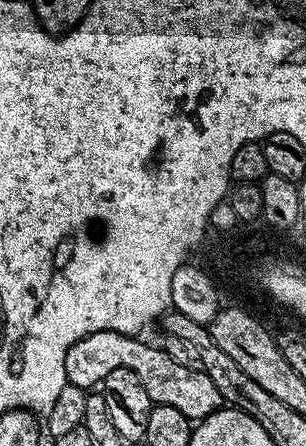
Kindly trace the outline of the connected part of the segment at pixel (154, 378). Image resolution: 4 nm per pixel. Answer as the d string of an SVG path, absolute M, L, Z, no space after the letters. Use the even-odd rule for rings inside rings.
M93 332L69 348L65 355L65 376L67 383L90 390L108 378L112 370L127 368L140 378L144 390L148 390L151 405L163 404L180 410L191 422L200 422L223 407L220 390L212 383L212 378L196 368L180 366L165 350L165 347L153 348L145 344L142 338L125 336L119 332Z

